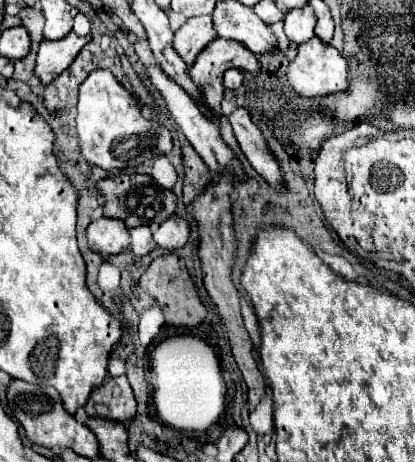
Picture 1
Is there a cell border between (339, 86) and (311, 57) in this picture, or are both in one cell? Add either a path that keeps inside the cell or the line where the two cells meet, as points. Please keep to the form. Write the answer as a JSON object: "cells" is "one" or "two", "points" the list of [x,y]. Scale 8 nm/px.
{"cells":"one","points":[[339,80],[318,66]]}

